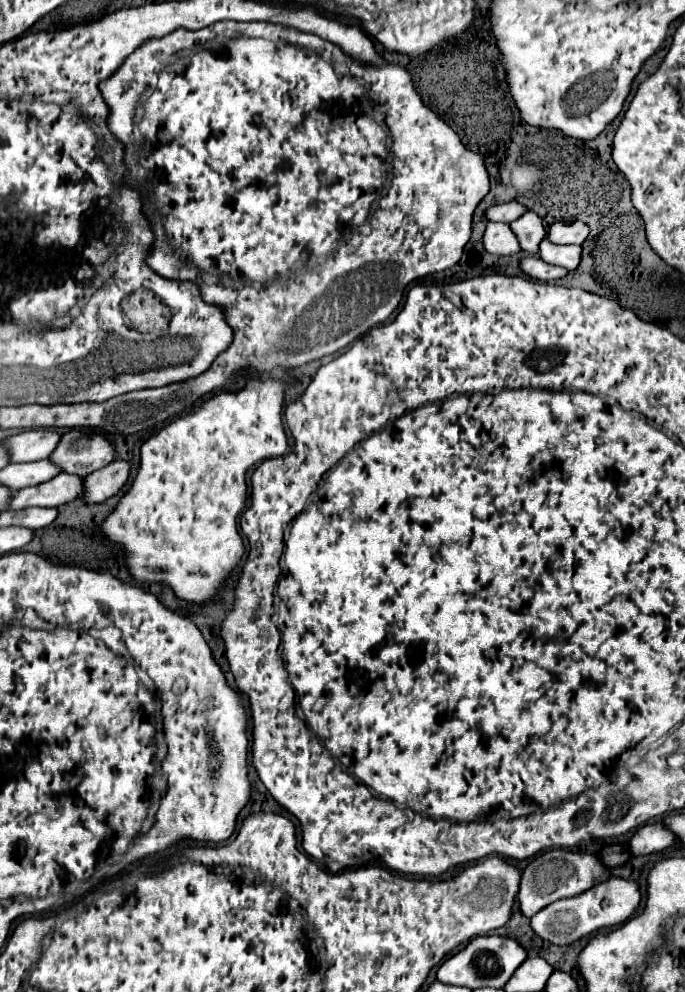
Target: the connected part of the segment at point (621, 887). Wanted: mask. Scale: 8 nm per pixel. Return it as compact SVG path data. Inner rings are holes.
M608 877L576 897L560 899L556 903L550 903L548 907L540 909L530 919L530 927L540 939L546 939L554 945L568 945L602 927L624 923L636 911L638 905L640 905L640 891L634 881L626 881L620 877Z

